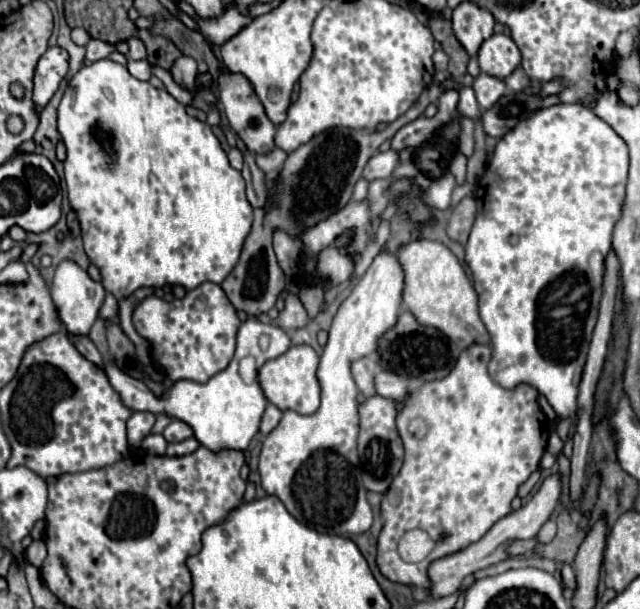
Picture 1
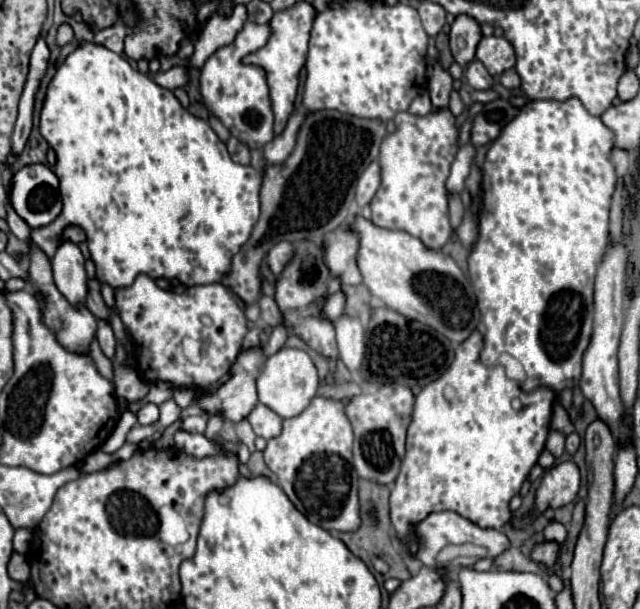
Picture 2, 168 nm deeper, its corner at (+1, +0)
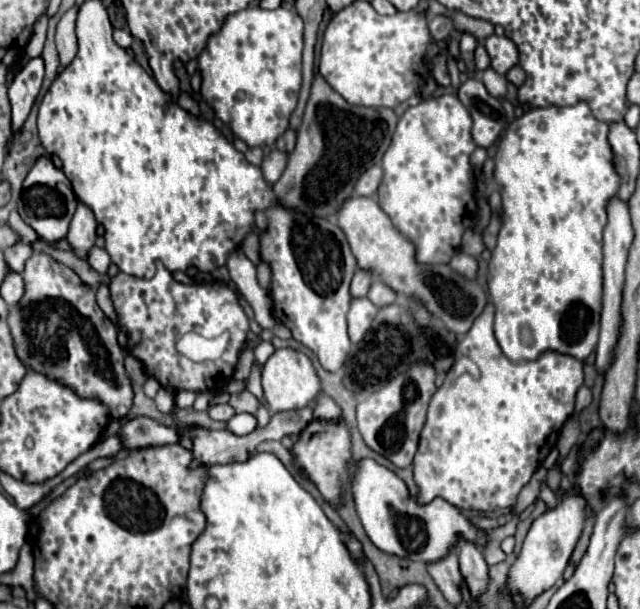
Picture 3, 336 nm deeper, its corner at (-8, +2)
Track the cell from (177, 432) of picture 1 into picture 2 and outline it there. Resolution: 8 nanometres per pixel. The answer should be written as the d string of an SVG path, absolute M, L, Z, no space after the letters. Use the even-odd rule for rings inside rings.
M204 415L186 417L184 423L182 423L182 429L190 431L190 433L204 433L206 431L206 423L208 423L208 417L204 417Z

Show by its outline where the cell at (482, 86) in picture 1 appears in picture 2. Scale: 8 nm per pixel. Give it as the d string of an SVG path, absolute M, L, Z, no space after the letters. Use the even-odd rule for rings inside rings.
M474 59L466 67L466 81L474 89L490 89L494 85L494 77L486 71L486 67L478 59Z

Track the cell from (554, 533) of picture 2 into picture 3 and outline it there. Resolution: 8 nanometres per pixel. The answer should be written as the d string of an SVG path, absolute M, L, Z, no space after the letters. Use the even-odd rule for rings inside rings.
M545 481L542 483L539 498L545 502L548 509L556 507L558 503L556 494L553 491L551 491L551 489Z

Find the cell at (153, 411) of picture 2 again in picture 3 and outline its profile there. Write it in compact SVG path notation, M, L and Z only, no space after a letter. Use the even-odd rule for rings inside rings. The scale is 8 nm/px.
M159 389L155 395L155 405L161 413L169 413L173 409L173 391L171 389Z

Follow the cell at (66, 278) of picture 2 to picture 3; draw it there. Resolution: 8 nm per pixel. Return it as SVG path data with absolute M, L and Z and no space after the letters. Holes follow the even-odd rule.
M79 203L75 217L71 221L69 233L67 233L67 241L71 245L71 251L79 259L87 259L91 247L95 245L95 229L97 229L97 221L95 221L91 209L87 205Z

